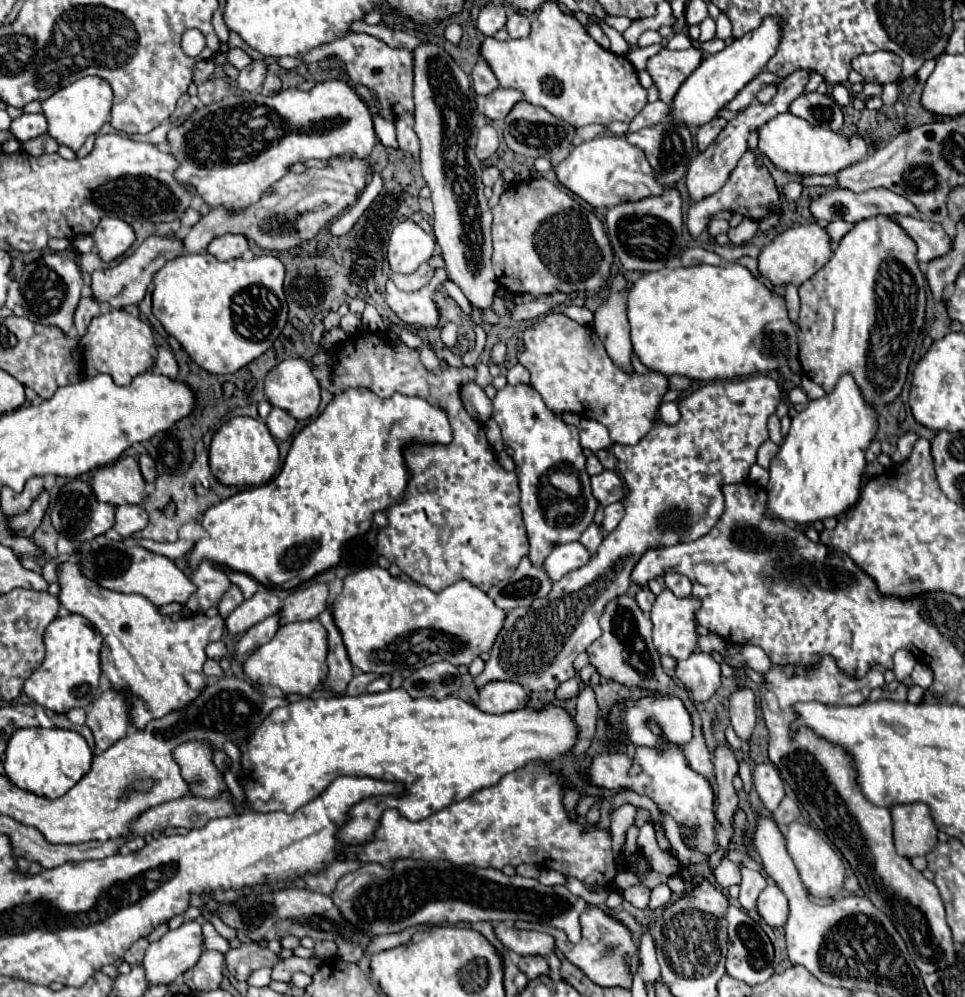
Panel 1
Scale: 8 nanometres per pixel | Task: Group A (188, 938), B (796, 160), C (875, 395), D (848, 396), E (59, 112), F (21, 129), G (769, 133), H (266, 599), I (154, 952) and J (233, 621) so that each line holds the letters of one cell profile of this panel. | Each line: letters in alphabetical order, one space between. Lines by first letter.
A I
B G
C
D
E
F
H J

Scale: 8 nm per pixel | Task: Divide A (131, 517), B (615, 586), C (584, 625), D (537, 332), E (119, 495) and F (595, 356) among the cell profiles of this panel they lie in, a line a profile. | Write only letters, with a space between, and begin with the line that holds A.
A
B C
D F
E

